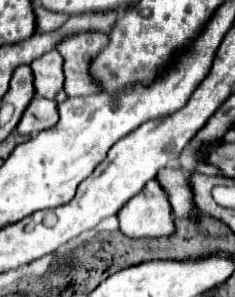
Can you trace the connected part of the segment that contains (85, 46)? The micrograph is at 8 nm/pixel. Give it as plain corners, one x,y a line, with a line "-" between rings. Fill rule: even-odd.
104,33
72,35
58,45
58,51
64,57
64,91
68,97
86,97
102,89
102,85
94,81
90,65
104,45
108,45
108,35

